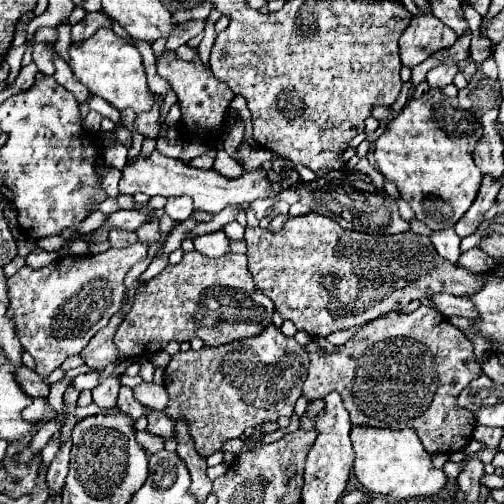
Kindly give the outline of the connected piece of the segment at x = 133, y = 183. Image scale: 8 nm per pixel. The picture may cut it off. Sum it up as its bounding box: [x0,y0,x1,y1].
[120,150,274,214]

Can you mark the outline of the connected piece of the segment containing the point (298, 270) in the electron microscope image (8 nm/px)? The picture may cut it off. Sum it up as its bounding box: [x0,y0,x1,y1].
[244,214,486,338]

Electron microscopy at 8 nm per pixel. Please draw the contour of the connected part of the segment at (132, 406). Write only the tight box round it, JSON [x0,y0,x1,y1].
[118,386,144,420]

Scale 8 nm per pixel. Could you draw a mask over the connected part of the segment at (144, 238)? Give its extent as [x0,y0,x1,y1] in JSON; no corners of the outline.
[136,214,160,246]

